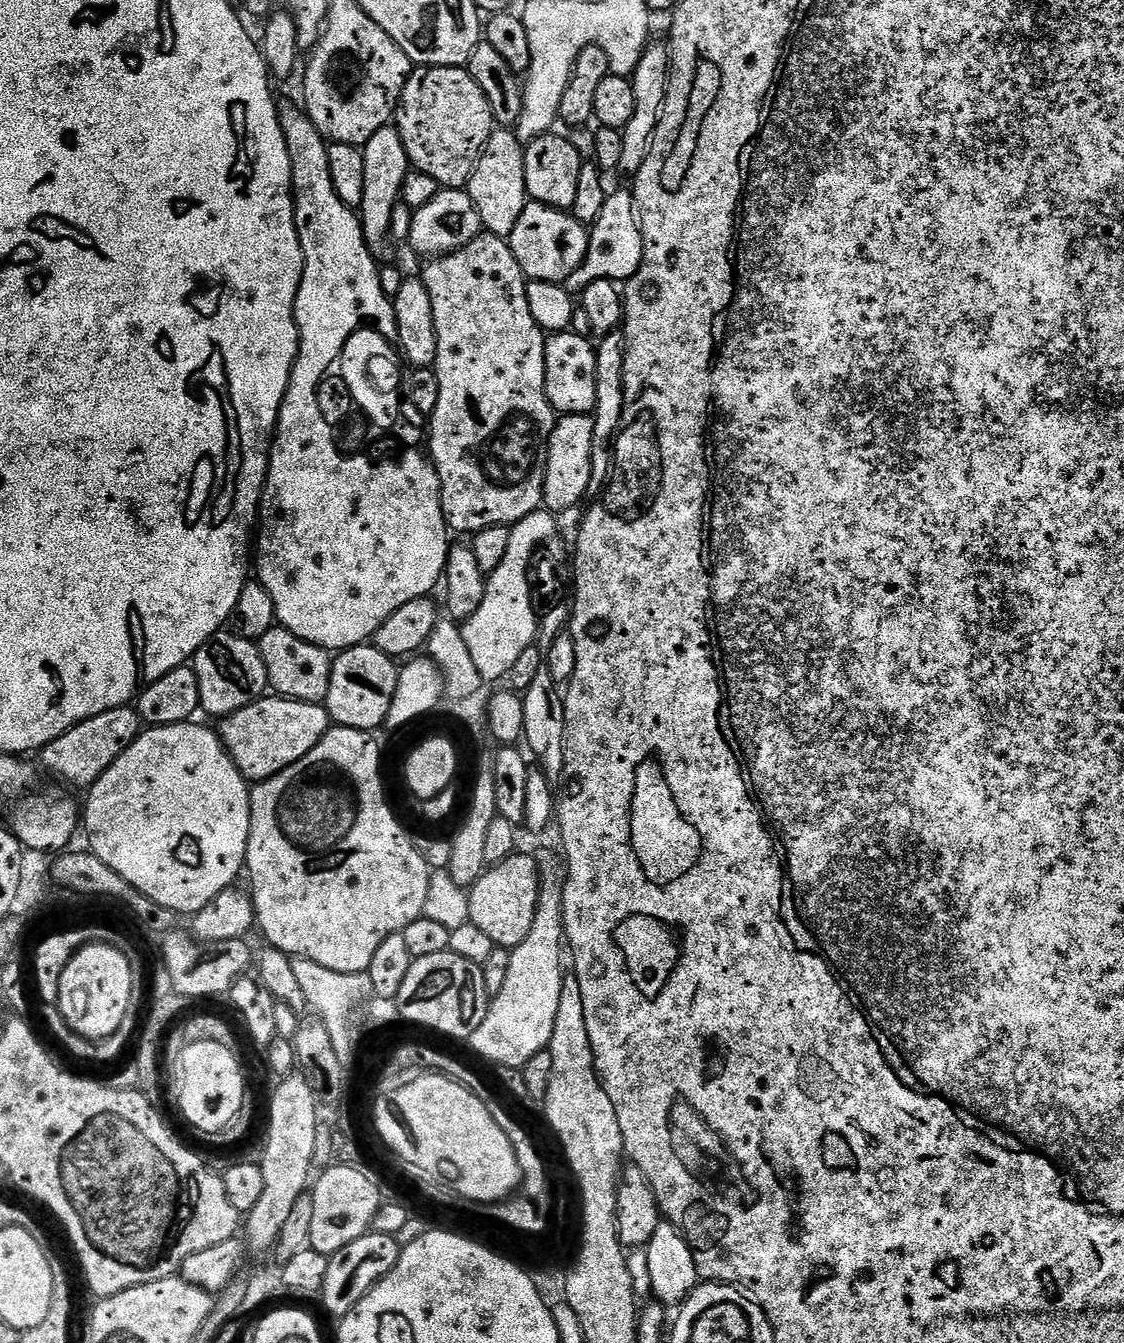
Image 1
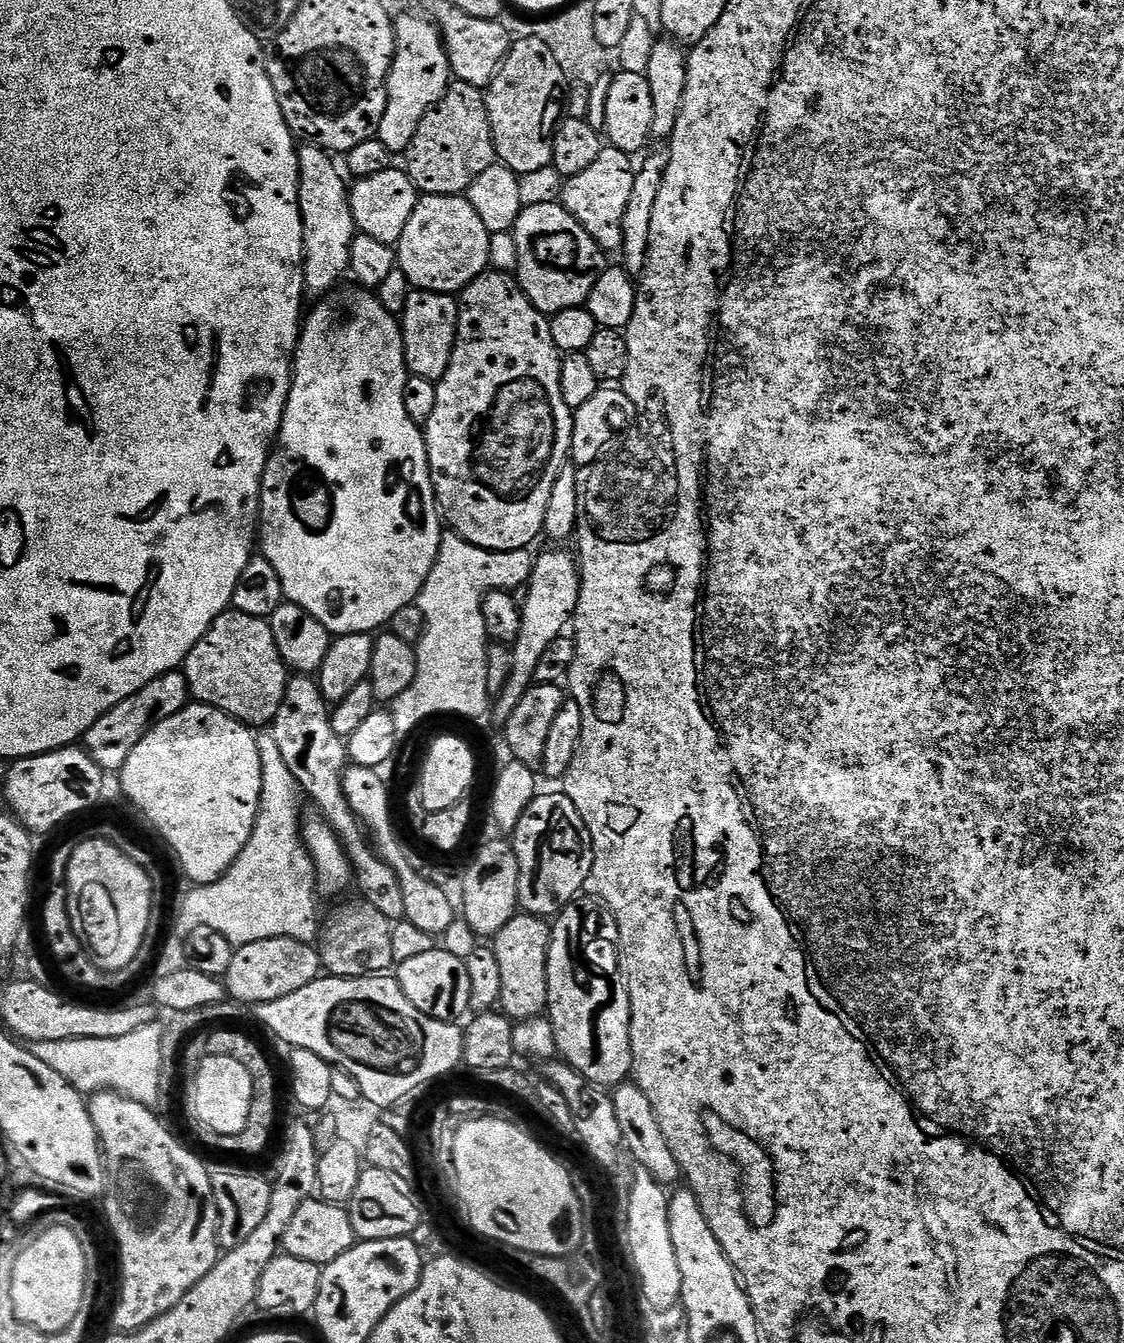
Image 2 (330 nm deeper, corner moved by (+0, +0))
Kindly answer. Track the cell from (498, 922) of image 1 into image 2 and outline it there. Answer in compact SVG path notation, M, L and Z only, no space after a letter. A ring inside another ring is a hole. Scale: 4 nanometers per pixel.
M518 914L494 938L498 970L502 974L499 1007L513 1022L539 1017L548 1006L548 950L552 942L550 924L539 916Z

